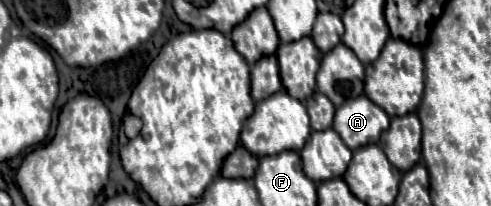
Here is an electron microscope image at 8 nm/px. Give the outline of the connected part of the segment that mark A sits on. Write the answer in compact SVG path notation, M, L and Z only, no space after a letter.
M360 95L336 109L332 127L342 141L356 151L368 143L378 143L380 135L390 127L390 117L366 95Z

